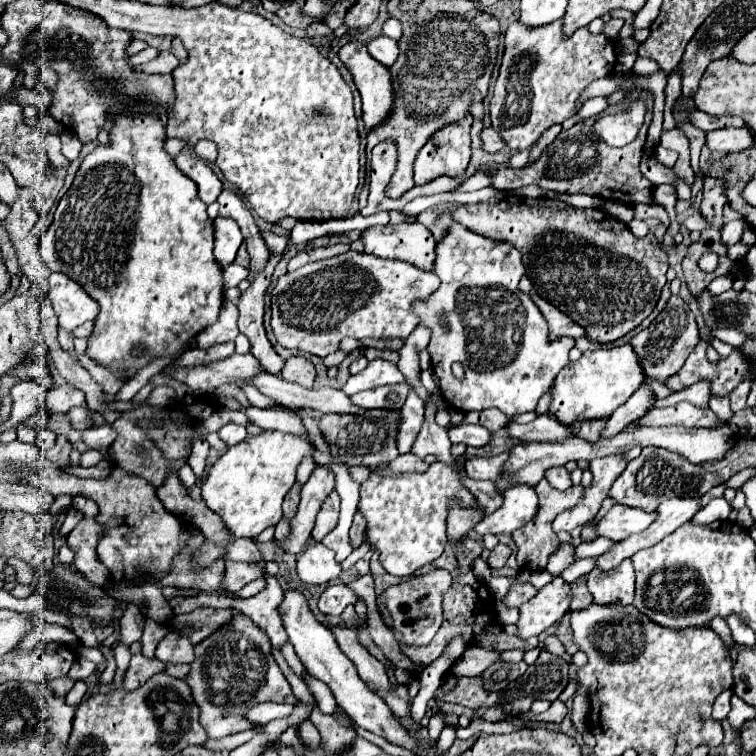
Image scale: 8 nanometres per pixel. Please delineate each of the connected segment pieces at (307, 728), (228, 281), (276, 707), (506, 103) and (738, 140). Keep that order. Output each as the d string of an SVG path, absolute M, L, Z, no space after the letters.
M309 719L304 720L304 722L299 727L299 731L302 739L307 745L308 750L314 751L321 746L320 733Z
M234 262L228 268L224 268L224 288L238 286L238 282L244 278L248 278L248 266L240 266Z
M262 702L262 704L256 704L254 708L250 708L246 712L246 718L254 724L268 724L276 718L284 718L284 716L290 716L292 708L296 704L278 704L278 702Z
M516 20L508 26L504 44L506 50L490 104L490 118L492 128L506 140L512 152L530 148L546 128L576 116L582 88L596 78L610 76L618 60L616 42L604 34L592 34L588 26L572 36L564 36L562 20L540 28L528 28Z
M726 128L726 130L712 130L706 134L706 146L714 152L738 152L744 148L752 146L752 134L748 130L736 130L736 128Z

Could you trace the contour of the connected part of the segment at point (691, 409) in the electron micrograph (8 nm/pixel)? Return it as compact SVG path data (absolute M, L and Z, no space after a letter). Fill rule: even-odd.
M680 402L668 408L652 408L642 418L628 424L628 428L624 430L636 430L636 428L648 428L648 426L684 426L684 428L708 426L708 428L714 428L720 424L722 422L716 418L716 414L710 408L696 408L690 402Z

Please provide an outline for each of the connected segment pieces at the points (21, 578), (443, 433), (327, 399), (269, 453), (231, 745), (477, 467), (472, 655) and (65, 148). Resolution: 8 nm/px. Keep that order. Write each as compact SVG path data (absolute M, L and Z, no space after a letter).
M10 558L8 564L14 566L14 570L16 570L16 574L18 574L18 581L16 581L18 584L26 586L34 586L34 584L36 584L38 576L36 576L36 572L34 572L28 564L24 564L24 560L20 560L20 558Z
M426 404L426 424L416 438L416 442L412 446L412 452L420 458L424 458L428 454L436 454L440 462L452 464L456 458L452 458L452 454L450 454L452 442L448 438L448 430L434 422L434 414L436 414L436 406Z
M260 374L250 384L254 384L262 394L274 398L278 404L286 408L312 408L322 414L358 414L362 412L358 406L350 402L348 396L340 388L322 386L322 388L302 388L300 384L286 382L280 374Z
M262 430L258 436L246 436L236 446L230 446L210 468L202 484L206 506L220 514L234 538L258 536L268 526L276 526L282 518L282 500L294 486L294 476L300 460L312 458L316 446L308 436L284 434L280 430Z
M256 726L254 730L247 730L218 740L208 740L208 742L204 744L204 748L210 748L212 751L228 750L231 752L238 746L251 740L254 734L260 734L262 730L264 730L264 726Z
M510 450L498 454L498 456L488 456L488 458L480 458L480 456L472 456L466 460L466 474L470 478L482 478L482 480L498 480L502 478L504 472L504 462L508 460Z
M476 644L468 646L464 654L452 664L450 672L454 676L480 676L494 662L520 662L522 650L506 650L506 652L488 652Z
M62 132L60 140L62 140L62 154L70 161L76 160L80 156L82 142L72 132Z

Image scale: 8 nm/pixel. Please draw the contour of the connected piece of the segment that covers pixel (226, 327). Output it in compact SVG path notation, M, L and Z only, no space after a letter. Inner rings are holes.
M226 302L222 306L218 322L208 326L206 330L202 330L196 336L196 340L198 340L198 348L206 350L220 342L232 342L236 336L238 336L238 308L236 308L236 304Z

